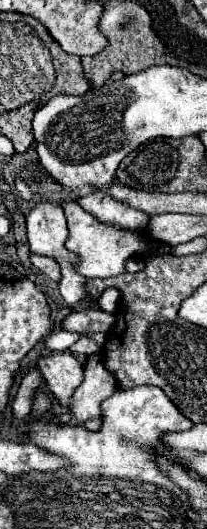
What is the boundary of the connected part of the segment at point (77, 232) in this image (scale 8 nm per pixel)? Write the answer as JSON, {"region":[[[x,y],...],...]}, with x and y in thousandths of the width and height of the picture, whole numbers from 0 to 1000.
{"region":[[[300,380],[290,391],[309,395],[319,418],[329,418],[329,452],[319,452],[319,471],[357,482],[377,482],[377,497],[367,497],[367,516],[386,516],[415,527],[522,527],[551,520],[589,520],[609,516],[599,501],[618,490],[686,490],[696,482],[734,482],[744,471],[763,467],[763,456],[696,433],[667,437],[628,437],[628,433],[580,433],[560,425],[531,422],[493,422],[473,418],[454,406],[435,406],[425,399],[406,399],[367,380]]]}

